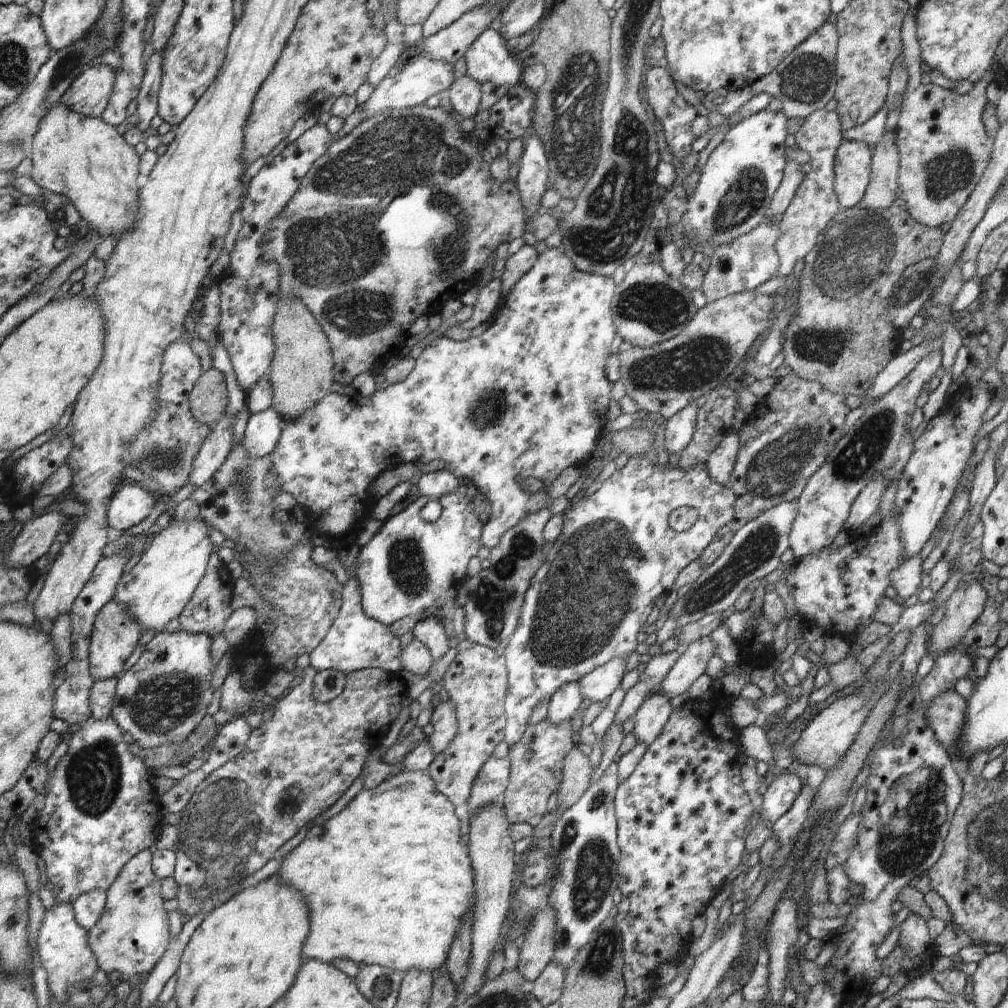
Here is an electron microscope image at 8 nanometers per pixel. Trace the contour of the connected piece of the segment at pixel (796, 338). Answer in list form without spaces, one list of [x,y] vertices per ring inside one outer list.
[[[860,201],[855,207],[841,209],[824,232],[818,236],[814,248],[803,258],[804,268],[797,287],[796,309],[789,325],[782,332],[784,362],[796,376],[818,382],[832,394],[864,396],[870,390],[872,380],[886,368],[886,364],[898,353],[902,331],[894,328],[886,314],[887,300],[906,267],[939,253],[945,234],[940,227],[919,223],[905,211],[902,203],[887,209],[865,209]]]

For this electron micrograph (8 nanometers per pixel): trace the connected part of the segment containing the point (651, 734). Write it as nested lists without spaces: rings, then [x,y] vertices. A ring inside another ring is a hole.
[[[658,686],[655,693],[652,693],[640,705],[633,716],[635,723],[633,732],[636,734],[637,740],[642,741],[648,748],[649,744],[662,732],[672,711],[669,696],[662,686]]]

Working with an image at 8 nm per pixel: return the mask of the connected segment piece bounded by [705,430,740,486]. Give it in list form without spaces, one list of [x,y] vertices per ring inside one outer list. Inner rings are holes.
[[[730,430],[705,462],[708,474],[715,483],[726,486],[735,467],[738,450],[740,450],[738,434]]]

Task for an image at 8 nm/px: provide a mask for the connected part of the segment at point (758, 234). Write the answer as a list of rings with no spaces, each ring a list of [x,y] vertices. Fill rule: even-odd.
[[[764,219],[750,232],[717,246],[711,265],[705,273],[702,290],[707,296],[707,302],[715,299],[746,291],[754,291],[764,282],[768,282],[772,276],[776,276],[779,269],[779,258],[775,249],[775,242],[782,234],[780,222],[774,219]]]

